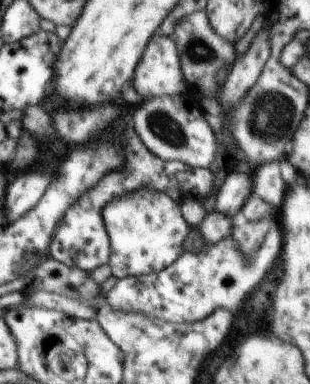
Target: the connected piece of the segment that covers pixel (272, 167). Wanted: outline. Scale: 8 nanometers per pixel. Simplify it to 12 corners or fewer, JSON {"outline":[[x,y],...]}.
{"outline":[[279,163],[260,164],[253,173],[253,194],[275,209],[288,185]]}

